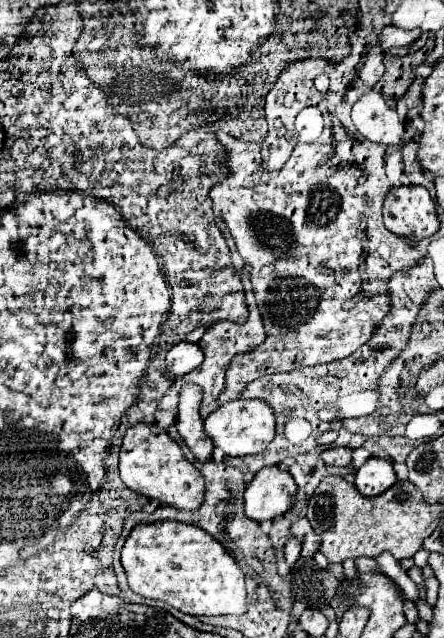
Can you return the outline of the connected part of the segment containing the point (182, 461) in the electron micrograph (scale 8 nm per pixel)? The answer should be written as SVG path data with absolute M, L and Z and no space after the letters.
M135 424L125 432L119 452L119 474L133 492L155 498L177 510L197 510L205 496L203 474L187 462L179 444L173 442L167 432L155 434L147 424Z

